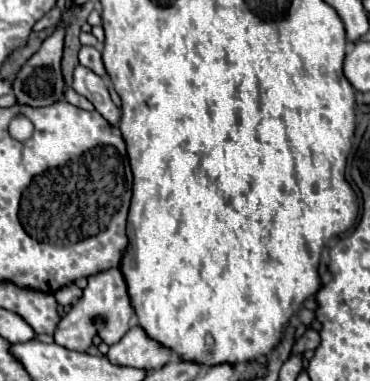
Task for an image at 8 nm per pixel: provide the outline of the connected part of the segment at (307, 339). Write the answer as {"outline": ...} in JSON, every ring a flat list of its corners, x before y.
{"outline":[[308,329,302,337,298,337,298,341,296,341,294,347,292,347,292,353,294,353,294,355,302,355,306,349,316,349,318,343,320,343,320,335,318,335,318,331]]}

